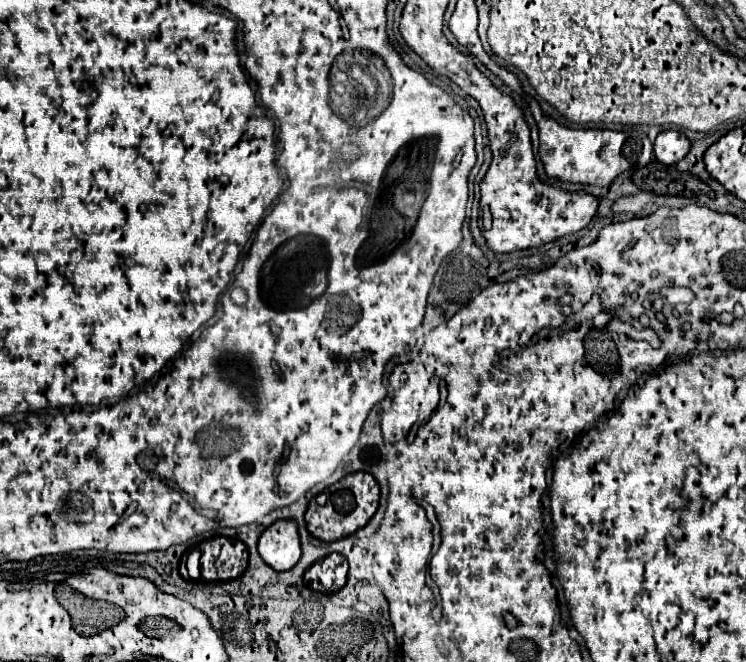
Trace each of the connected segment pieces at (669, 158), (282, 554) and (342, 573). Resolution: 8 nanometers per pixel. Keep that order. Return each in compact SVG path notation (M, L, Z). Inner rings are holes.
M663 130L655 140L655 158L663 164L677 164L691 150L691 140L677 130Z
M277 520L259 538L259 554L277 572L291 570L301 558L301 542L293 520Z
M334 552L314 563L305 572L303 582L313 591L334 593L346 584L348 570L346 558Z

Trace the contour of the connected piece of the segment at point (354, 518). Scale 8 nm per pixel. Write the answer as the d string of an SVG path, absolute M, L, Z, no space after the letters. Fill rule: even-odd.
M357 472L357 474L347 474L327 490L323 490L319 496L315 496L309 502L309 508L305 512L305 522L307 530L325 542L335 542L341 540L359 528L363 528L371 516L375 514L379 506L379 484L371 474Z

